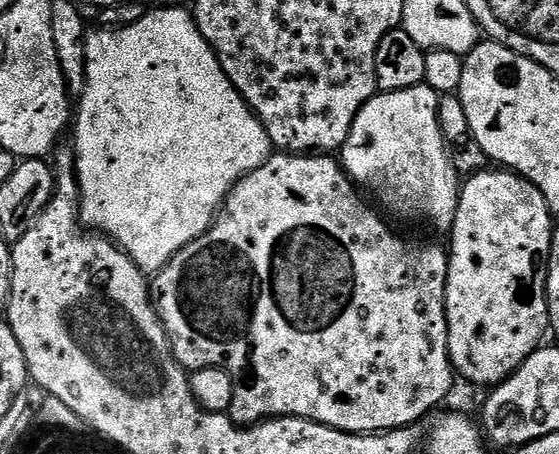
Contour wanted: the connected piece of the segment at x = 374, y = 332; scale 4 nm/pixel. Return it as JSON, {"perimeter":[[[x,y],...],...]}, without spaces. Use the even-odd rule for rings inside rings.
{"perimeter":[[[275,152],[260,168],[234,185],[210,230],[185,245],[153,278],[158,313],[170,335],[174,358],[182,364],[182,368],[193,371],[218,367],[228,370],[236,379],[228,414],[236,424],[245,427],[272,417],[303,417],[345,433],[386,433],[389,429],[419,424],[425,413],[433,414],[433,409],[449,395],[450,388],[456,382],[448,351],[446,318],[450,254],[443,246],[441,249],[438,245],[401,241],[361,195],[359,186],[350,180],[333,156]]]}

